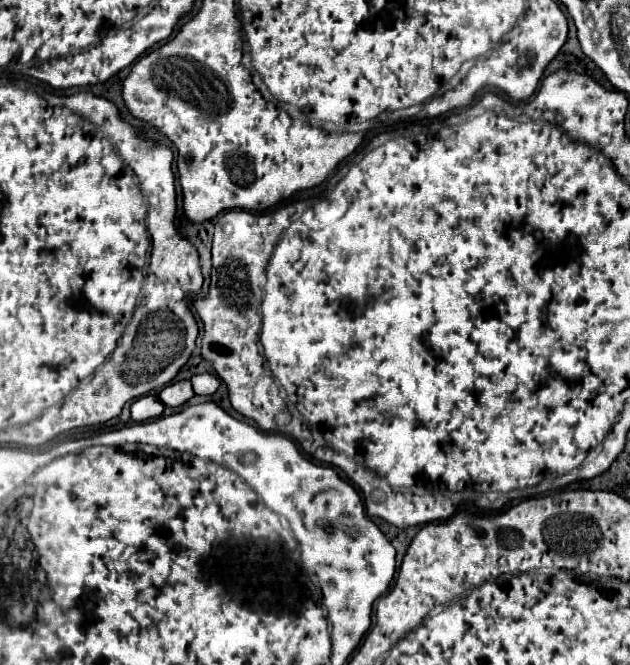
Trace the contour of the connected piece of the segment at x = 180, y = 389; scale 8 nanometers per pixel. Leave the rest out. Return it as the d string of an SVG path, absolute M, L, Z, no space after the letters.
M181 380L181 382L173 382L169 386L165 386L161 392L159 392L159 398L165 406L183 406L187 400L191 400L195 396L193 388L191 388L191 382L189 380Z

